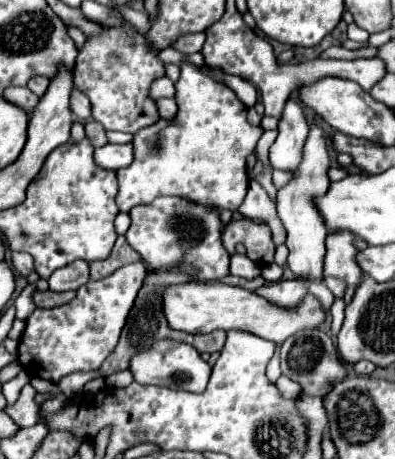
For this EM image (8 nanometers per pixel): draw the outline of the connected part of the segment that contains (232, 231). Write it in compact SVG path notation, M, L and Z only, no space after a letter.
M239 217L223 227L223 247L229 255L235 253L237 243L245 245L247 257L257 261L259 265L273 263L275 245L271 241L271 229L265 223L255 223L253 219Z

